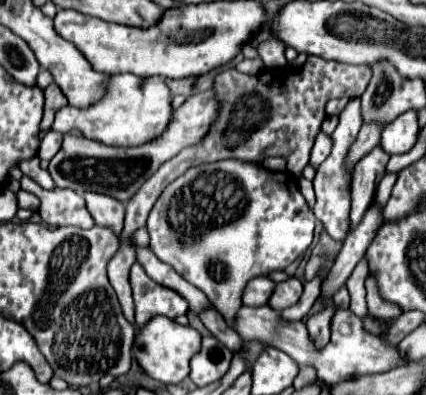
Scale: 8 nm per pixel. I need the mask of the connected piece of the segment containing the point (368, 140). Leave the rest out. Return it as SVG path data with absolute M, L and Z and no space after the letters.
M364 123L362 125L358 139L348 153L348 169L354 169L354 163L360 161L360 157L364 157L376 145L380 145L380 133L382 133L382 125L378 125L378 123Z

